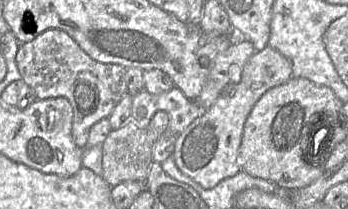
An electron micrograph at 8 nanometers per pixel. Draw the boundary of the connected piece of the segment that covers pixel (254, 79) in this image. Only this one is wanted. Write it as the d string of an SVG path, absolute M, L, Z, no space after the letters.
M269 45L256 51L245 63L240 81L220 95L214 104L179 136L173 158L180 171L205 189L211 189L223 179L242 171L239 148L249 113L266 91L284 84L291 77L292 64L288 58Z

